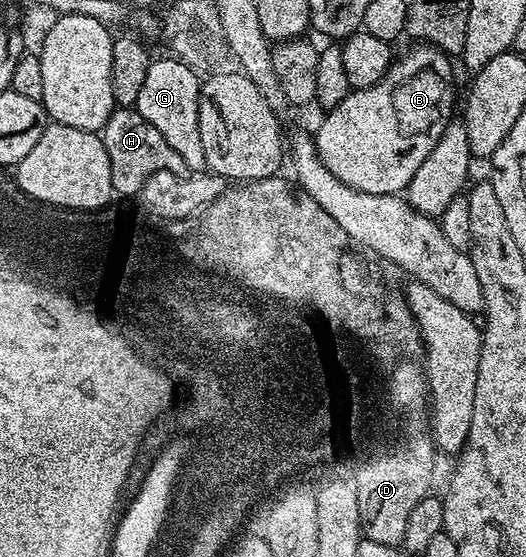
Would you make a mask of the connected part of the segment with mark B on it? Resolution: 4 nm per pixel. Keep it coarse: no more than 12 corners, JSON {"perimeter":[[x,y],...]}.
{"perimeter":[[418,43],[313,134],[340,183],[401,194],[452,124],[454,69]]}

